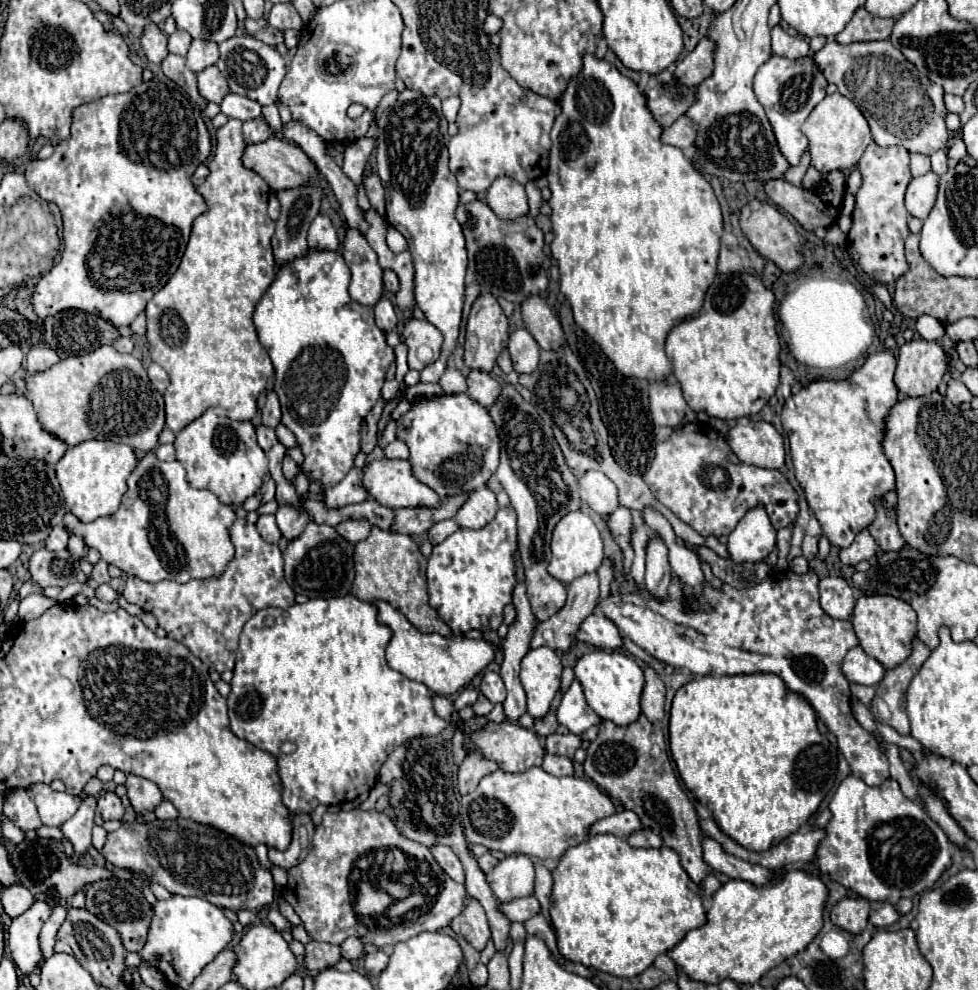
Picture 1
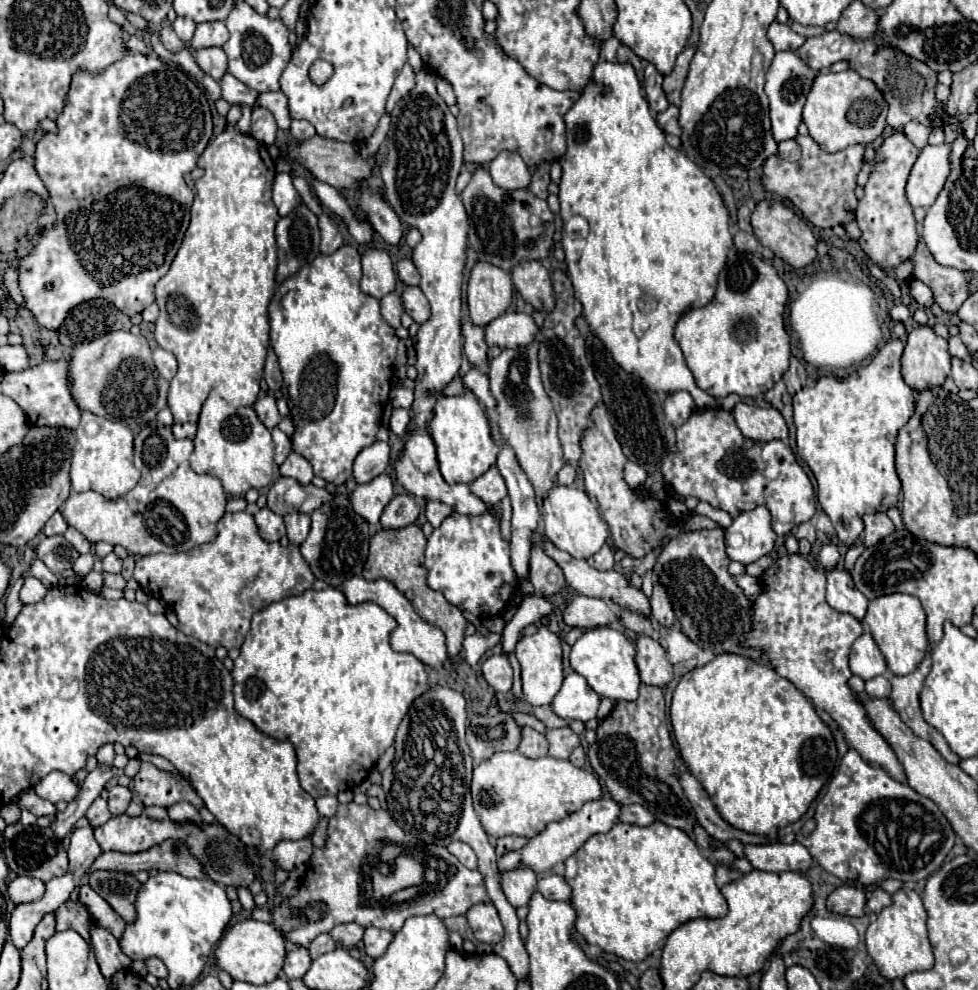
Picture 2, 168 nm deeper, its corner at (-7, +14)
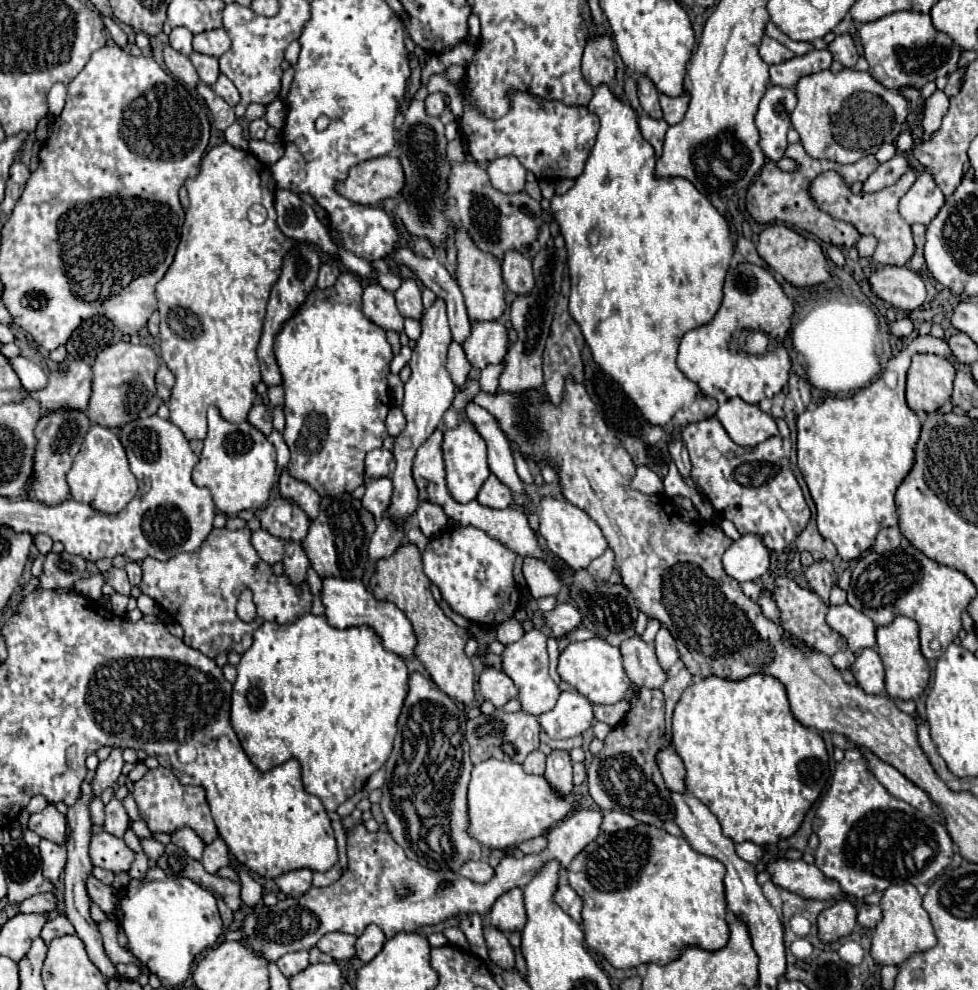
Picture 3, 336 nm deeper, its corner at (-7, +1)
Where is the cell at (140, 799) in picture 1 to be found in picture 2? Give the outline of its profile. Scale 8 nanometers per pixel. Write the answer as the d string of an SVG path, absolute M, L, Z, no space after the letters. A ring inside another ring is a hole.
M142 761L140 771L132 781L136 793L142 797L142 803L146 807L150 805L170 807L178 801L190 801L194 807L202 807L202 799L194 793L186 779L176 781L172 775L156 769L148 761Z

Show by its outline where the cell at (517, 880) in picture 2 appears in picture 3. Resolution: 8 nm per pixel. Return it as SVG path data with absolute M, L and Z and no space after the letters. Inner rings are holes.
M512 888L510 892L502 894L490 914L488 914L490 926L498 928L500 932L520 932L526 922L524 914L524 896L520 894L520 888Z

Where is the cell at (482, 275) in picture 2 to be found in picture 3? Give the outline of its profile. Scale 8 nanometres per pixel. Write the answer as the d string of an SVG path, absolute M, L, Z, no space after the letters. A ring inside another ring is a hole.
M456 228L454 230L456 238L456 248L458 248L458 268L456 268L456 280L458 286L464 294L466 310L470 320L486 322L486 320L498 320L506 308L504 302L504 280L502 280L502 270L500 262L490 254L484 252L476 246L476 242L468 236L466 228Z

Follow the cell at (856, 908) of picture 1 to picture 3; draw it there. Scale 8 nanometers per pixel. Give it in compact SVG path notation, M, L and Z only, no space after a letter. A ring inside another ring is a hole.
M838 900L834 906L818 914L818 938L822 944L830 944L842 936L850 936L854 926L856 910L848 900Z

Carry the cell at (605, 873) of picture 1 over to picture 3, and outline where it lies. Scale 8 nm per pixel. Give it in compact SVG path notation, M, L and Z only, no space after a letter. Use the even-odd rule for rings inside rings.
M638 824L616 834L600 834L590 842L568 866L568 884L584 900L582 926L588 948L600 952L614 968L634 968L650 962L666 966L684 948L696 946L716 952L728 944L724 872L720 860L692 850L682 836L672 836L658 826Z

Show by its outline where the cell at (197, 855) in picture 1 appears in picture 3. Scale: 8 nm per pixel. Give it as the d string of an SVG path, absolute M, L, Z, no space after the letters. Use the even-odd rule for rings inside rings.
M100 832L92 836L90 860L92 866L100 866L118 874L130 870L130 864L134 862L134 852L124 844L122 838L116 838L108 832Z

